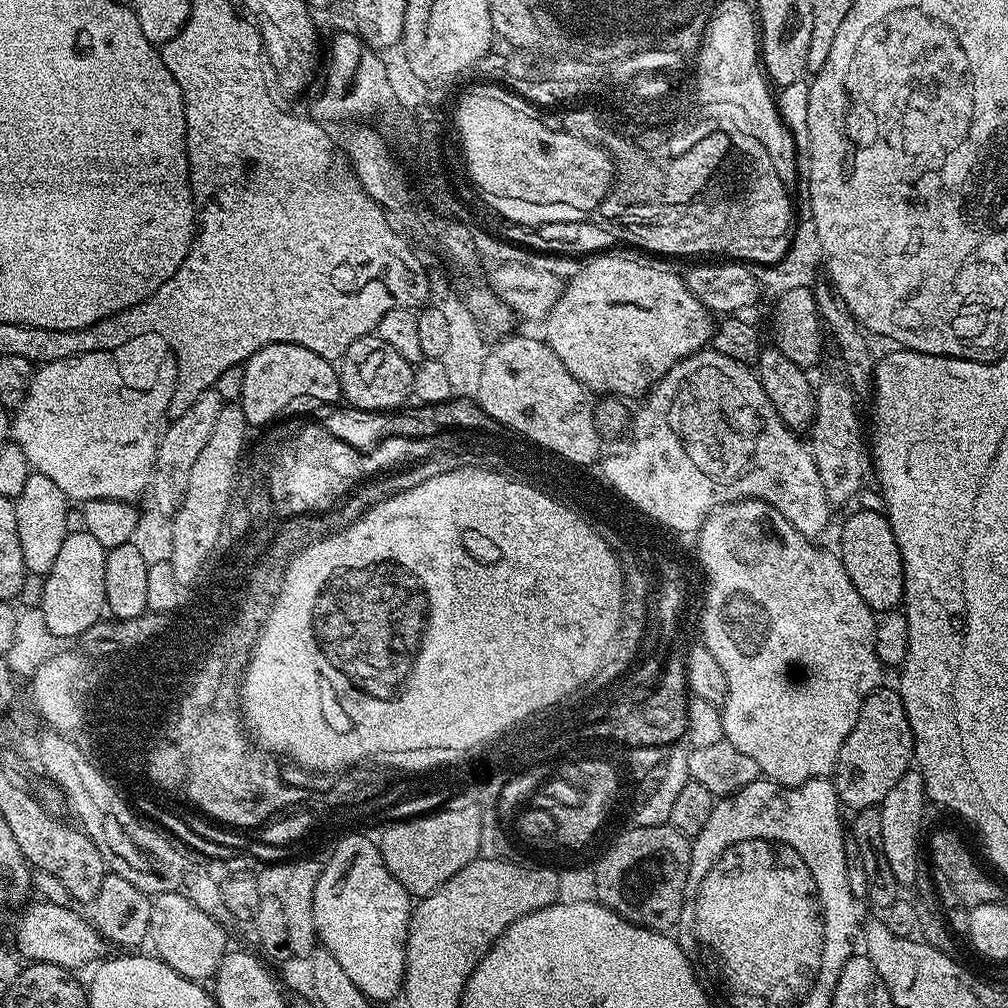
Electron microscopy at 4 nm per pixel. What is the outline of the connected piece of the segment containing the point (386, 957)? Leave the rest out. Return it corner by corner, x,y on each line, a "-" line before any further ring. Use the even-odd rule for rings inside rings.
349,835
339,845
338,852
330,852
328,865
320,868
320,877
314,890
314,926
319,943
334,956
345,970
354,986
372,1002
392,1000
401,995
404,987
404,963
406,962
406,942
408,923
412,917
414,900
386,870
378,846
369,839
362,840

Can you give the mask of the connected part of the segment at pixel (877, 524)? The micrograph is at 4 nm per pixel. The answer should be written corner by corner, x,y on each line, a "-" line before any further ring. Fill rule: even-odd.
883,511
856,512
840,528
840,561
844,563
854,590
867,602
873,613
883,614
901,607
904,598
904,571
894,530

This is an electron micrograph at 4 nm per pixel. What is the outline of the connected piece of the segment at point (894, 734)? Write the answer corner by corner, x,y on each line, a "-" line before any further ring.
881,686
864,699
854,730
842,742
834,773
836,796
845,809
875,808
890,794
890,786
909,772
913,764
912,731
900,693
895,687

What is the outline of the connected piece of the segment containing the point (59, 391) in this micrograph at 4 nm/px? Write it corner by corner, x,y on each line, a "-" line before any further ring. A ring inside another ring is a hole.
142,334
130,338
127,344
120,345
115,352
91,352
81,356
71,356
62,358
58,362
39,365
32,373
30,390
26,398
15,409
14,415
10,420
10,440
26,454
26,462
30,462
33,472
46,474
50,482
58,485
58,490
67,496
69,501
83,502
92,499
121,500
136,502
140,495
149,491
152,483
152,467
156,461
156,445
158,443
158,433
161,431
162,423
160,419
165,419
170,398
174,394
176,385
176,356
172,352
172,347
158,334

